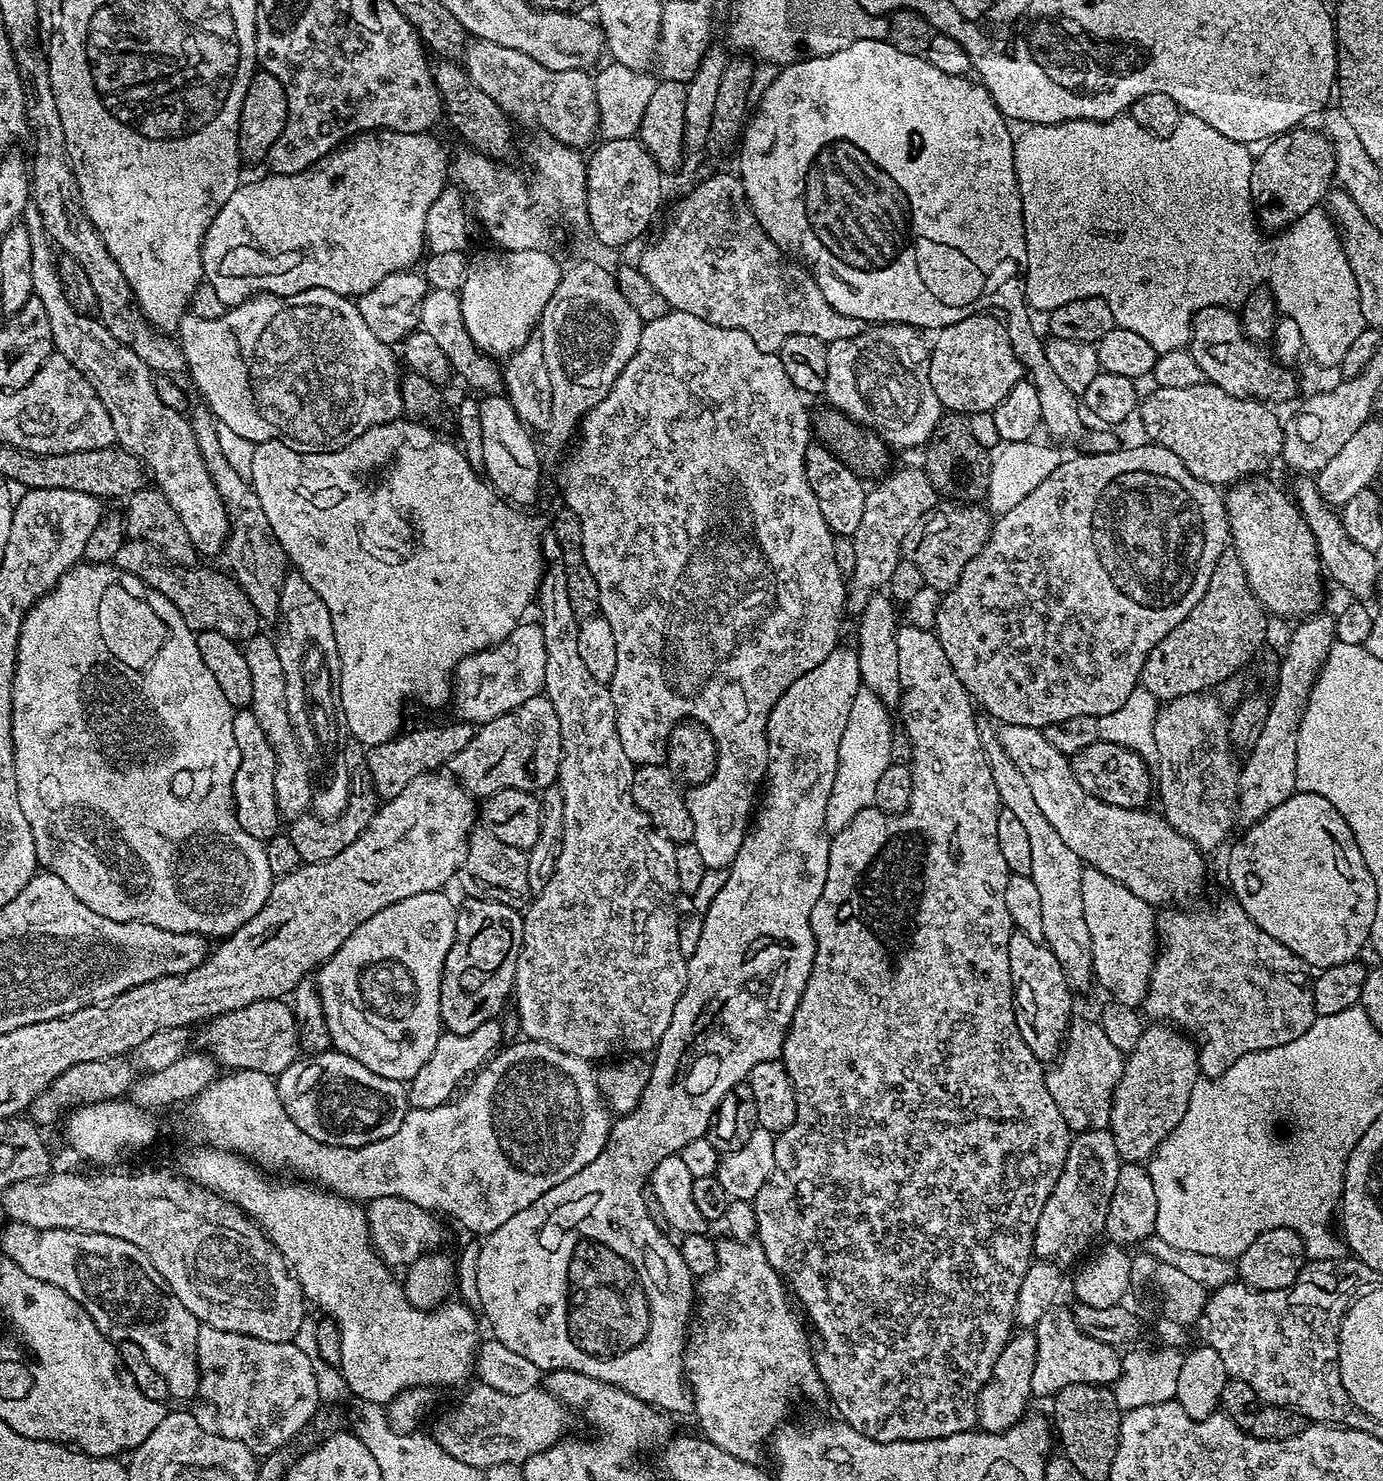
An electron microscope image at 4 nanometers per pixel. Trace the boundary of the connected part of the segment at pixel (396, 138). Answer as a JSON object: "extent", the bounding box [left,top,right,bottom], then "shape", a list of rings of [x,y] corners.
{"extent":[200,130,450,309],"shape":[[[383,130],[361,132],[360,135],[353,136],[341,144],[329,156],[323,156],[314,166],[298,174],[289,176],[268,174],[265,175],[265,180],[256,180],[253,184],[241,183],[240,187],[234,190],[234,194],[230,194],[226,206],[218,210],[218,214],[212,219],[212,225],[208,227],[208,232],[204,236],[204,247],[200,250],[204,280],[215,289],[225,309],[230,309],[237,308],[240,304],[261,294],[279,298],[315,288],[330,290],[339,296],[359,298],[363,292],[368,292],[374,286],[378,286],[390,274],[411,269],[415,265],[412,263],[416,259],[419,261],[426,252],[424,242],[426,214],[430,206],[434,206],[436,199],[445,192],[447,184],[444,183],[450,180],[450,156],[444,153],[443,146],[434,137],[435,135],[426,132],[386,132]]]}

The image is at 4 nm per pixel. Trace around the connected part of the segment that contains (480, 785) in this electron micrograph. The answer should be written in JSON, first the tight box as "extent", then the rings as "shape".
{"extent":[446,694,562,798],"shape":[[[541,694],[514,706],[510,714],[479,725],[468,743],[446,766],[457,784],[473,798],[487,798],[498,790],[526,790],[543,793],[560,779],[562,734],[558,714],[547,696]]]}

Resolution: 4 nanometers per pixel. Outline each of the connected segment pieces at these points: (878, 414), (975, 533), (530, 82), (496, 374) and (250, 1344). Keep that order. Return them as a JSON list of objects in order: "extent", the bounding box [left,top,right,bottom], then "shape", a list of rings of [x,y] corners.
[{"extent":[823,324,942,449],"shape":[[[881,324],[865,327],[862,334],[858,334],[854,338],[842,338],[838,342],[828,345],[828,353],[826,354],[826,386],[824,387],[823,399],[828,399],[827,403],[836,411],[846,414],[850,419],[855,420],[857,424],[864,425],[865,428],[876,433],[889,449],[896,448],[916,448],[927,445],[928,440],[932,437],[932,431],[938,426],[942,415],[942,409],[938,402],[938,394],[934,394],[934,386],[930,386],[930,344],[926,339],[925,333],[918,328],[912,328],[909,324]]]},{"extent":[903,502,994,593],"shape":[[[948,502],[937,507],[927,518],[915,524],[904,539],[903,559],[922,570],[925,585],[935,592],[946,593],[962,578],[962,570],[988,545],[994,516],[976,502]]]},{"extent":[462,39,600,150],"shape":[[[477,39],[465,47],[462,67],[470,82],[489,98],[494,98],[513,121],[533,124],[548,135],[545,137],[567,148],[584,150],[597,139],[600,115],[596,105],[596,85],[587,71],[546,70],[542,62],[534,62],[534,58],[522,54],[522,50],[510,50],[510,46]]]},{"extent":[418,290,502,394],"shape":[[[450,290],[429,291],[428,297],[418,306],[418,324],[426,333],[438,341],[438,347],[442,354],[446,354],[451,371],[456,372],[469,384],[471,391],[476,394],[496,394],[502,388],[502,368],[491,360],[487,351],[476,347],[472,340],[472,333],[466,330],[466,324],[462,318],[460,298],[457,293]]]},{"extent":[198,1324,321,1456],"shape":[[[203,1324],[198,1332],[198,1364],[199,1364],[199,1397],[210,1402],[216,1410],[217,1429],[221,1436],[230,1438],[232,1441],[242,1442],[248,1449],[255,1452],[258,1456],[265,1456],[277,1449],[285,1447],[298,1432],[302,1431],[313,1418],[318,1406],[320,1407],[321,1398],[318,1394],[317,1376],[313,1370],[313,1357],[302,1352],[293,1341],[284,1342],[265,1342],[262,1339],[254,1338],[252,1335],[234,1334],[232,1331],[218,1330],[209,1324]]]}]

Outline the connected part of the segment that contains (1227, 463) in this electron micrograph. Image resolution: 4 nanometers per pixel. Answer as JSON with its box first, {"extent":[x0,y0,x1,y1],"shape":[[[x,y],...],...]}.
{"extent":[1138,383,1284,486],"shape":[[[1202,383],[1198,386],[1185,386],[1183,390],[1166,390],[1153,387],[1148,397],[1138,404],[1140,424],[1149,441],[1161,444],[1170,454],[1182,458],[1182,466],[1194,474],[1194,478],[1205,480],[1208,484],[1231,486],[1237,480],[1267,473],[1268,467],[1277,462],[1283,450],[1284,425],[1281,418],[1271,412],[1267,403],[1255,398],[1240,400],[1234,394],[1226,394],[1216,384]]]}

